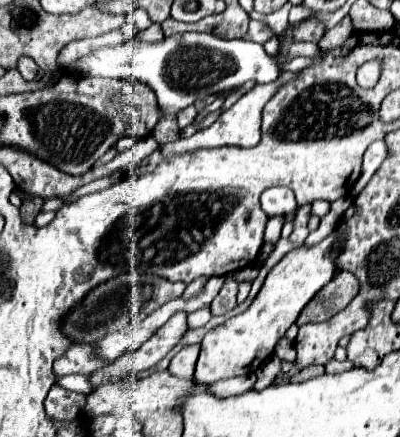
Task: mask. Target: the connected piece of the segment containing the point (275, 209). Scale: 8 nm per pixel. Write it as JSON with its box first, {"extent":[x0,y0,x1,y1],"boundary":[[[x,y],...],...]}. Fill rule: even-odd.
{"extent":[260,187,296,215],"boundary":[[[272,187],[266,189],[260,197],[262,209],[266,211],[266,215],[288,215],[290,211],[296,211],[296,199],[294,193],[286,187]]]}

